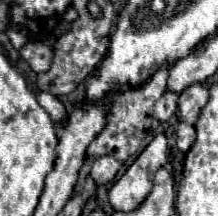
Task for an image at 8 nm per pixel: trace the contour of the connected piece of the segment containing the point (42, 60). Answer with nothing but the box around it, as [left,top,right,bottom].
[20,40,52,72]

